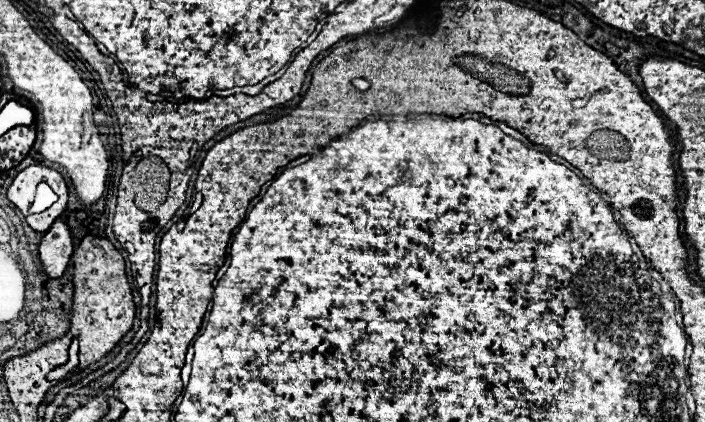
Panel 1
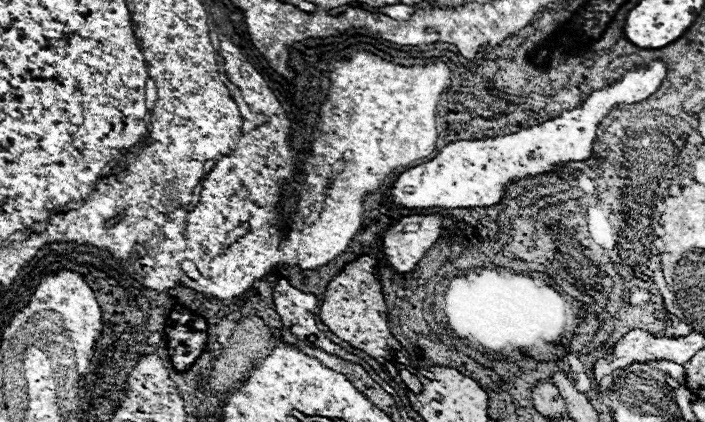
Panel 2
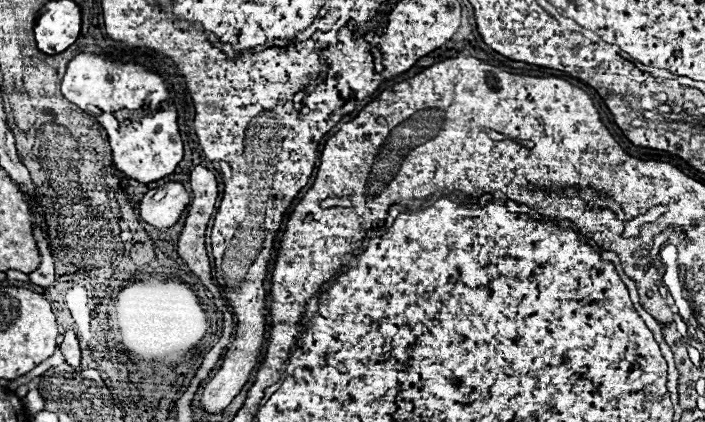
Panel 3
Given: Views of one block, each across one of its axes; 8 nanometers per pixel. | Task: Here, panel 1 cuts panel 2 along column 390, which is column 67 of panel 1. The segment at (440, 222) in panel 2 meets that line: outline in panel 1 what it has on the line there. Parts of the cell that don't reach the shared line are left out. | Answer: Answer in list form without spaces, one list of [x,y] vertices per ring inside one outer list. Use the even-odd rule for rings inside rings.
[[[56,220],[38,246],[38,254],[46,274],[50,278],[60,278],[70,264],[72,252],[74,252],[74,242],[70,228],[62,220]]]

